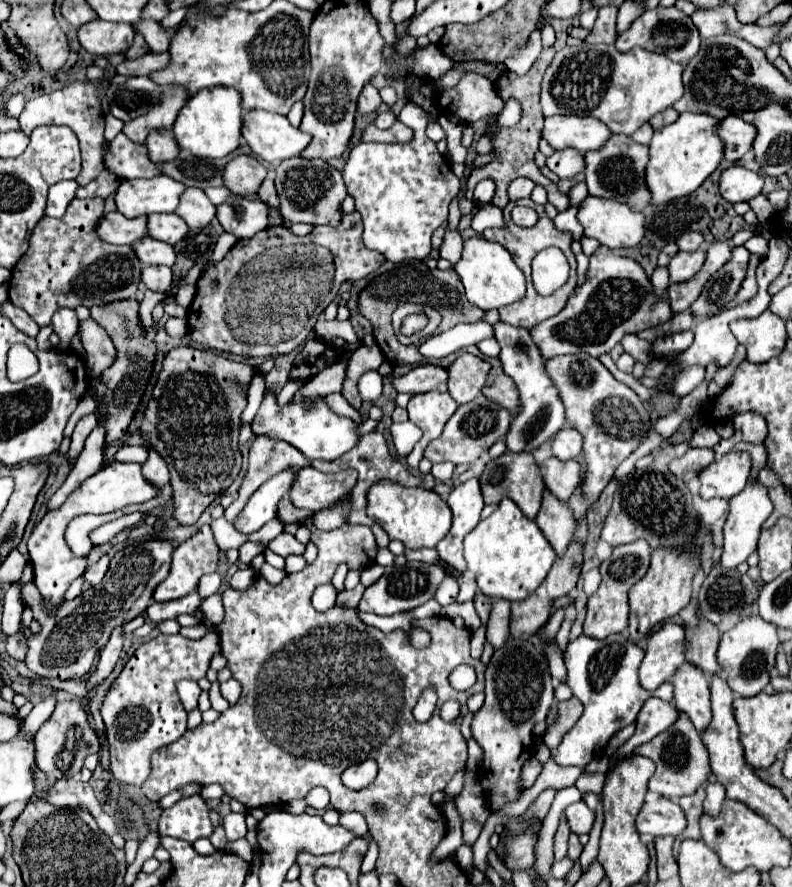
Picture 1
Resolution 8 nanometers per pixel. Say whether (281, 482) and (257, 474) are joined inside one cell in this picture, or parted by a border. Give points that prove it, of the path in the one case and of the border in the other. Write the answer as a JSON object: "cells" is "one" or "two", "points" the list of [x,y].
{"cells":"two","points":[[242,511],[248,499],[256,492],[256,489],[276,475],[277,472],[283,471],[288,467],[296,466],[299,468]]}

